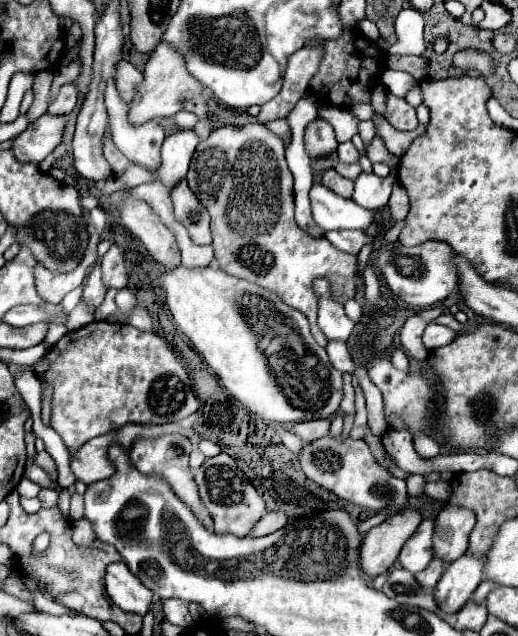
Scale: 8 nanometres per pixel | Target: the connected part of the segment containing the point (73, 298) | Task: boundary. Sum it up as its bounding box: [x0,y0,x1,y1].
[63,281,85,311]

